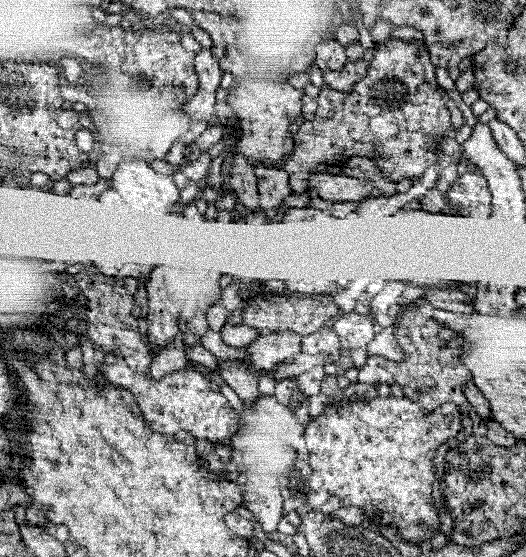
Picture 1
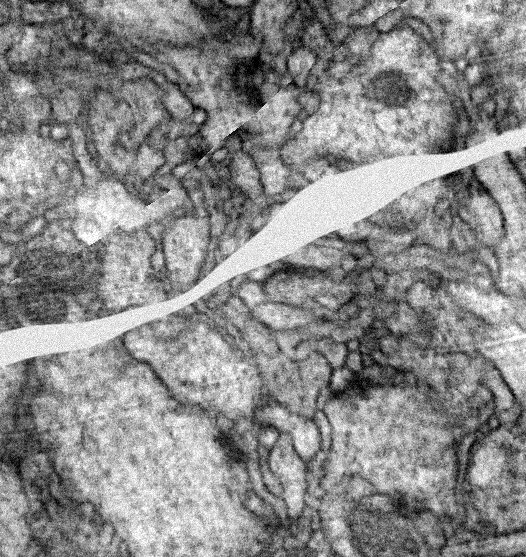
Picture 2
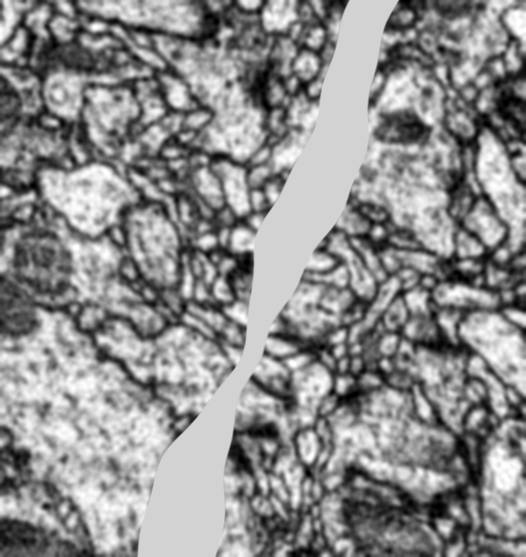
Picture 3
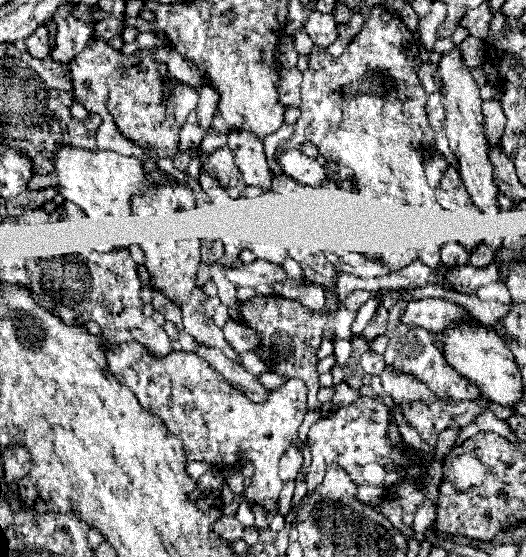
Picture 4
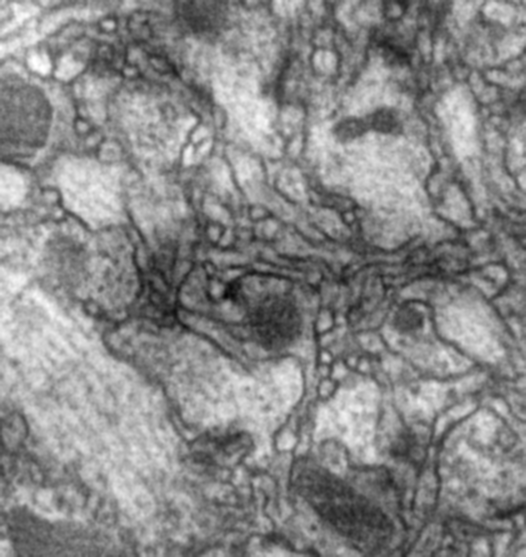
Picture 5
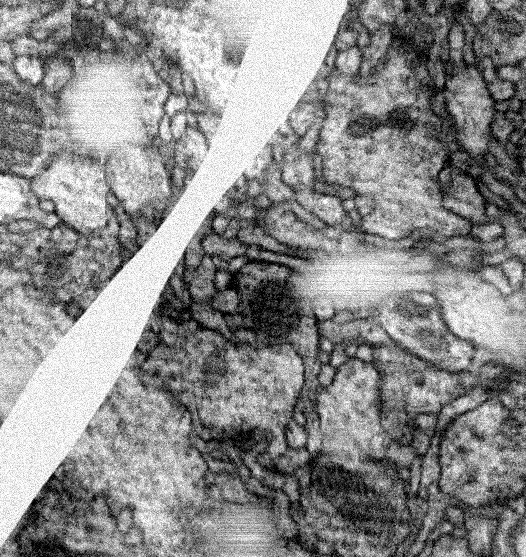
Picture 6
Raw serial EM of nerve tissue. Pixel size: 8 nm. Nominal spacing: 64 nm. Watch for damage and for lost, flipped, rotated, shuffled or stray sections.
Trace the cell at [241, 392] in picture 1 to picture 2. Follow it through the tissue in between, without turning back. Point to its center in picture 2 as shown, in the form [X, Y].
[260, 339]

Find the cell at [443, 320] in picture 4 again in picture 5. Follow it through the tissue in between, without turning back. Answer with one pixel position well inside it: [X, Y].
[422, 289]

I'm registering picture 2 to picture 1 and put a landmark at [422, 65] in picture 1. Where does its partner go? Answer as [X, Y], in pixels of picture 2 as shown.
[428, 57]

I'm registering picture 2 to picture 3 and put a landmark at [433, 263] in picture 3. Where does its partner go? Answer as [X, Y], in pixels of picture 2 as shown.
[433, 257]

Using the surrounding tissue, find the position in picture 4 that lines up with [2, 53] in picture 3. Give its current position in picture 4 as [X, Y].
[30, 45]

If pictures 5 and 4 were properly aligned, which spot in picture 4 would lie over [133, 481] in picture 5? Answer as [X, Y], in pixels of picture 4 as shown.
[137, 517]

